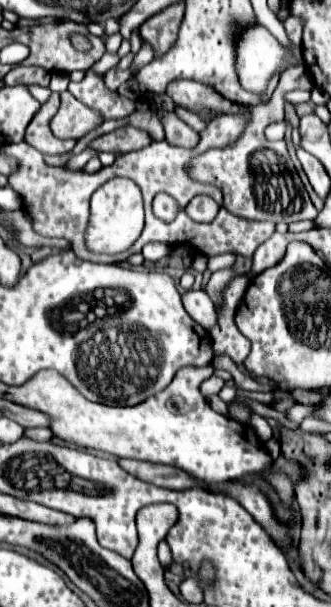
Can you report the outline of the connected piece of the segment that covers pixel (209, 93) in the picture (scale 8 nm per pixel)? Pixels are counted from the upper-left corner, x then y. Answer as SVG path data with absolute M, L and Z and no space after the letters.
M193 80L171 82L167 86L167 94L173 98L175 104L191 108L191 110L201 110L201 106L217 106L217 110L225 110L225 114L233 114L247 108L221 98L221 94L217 94L213 88Z

